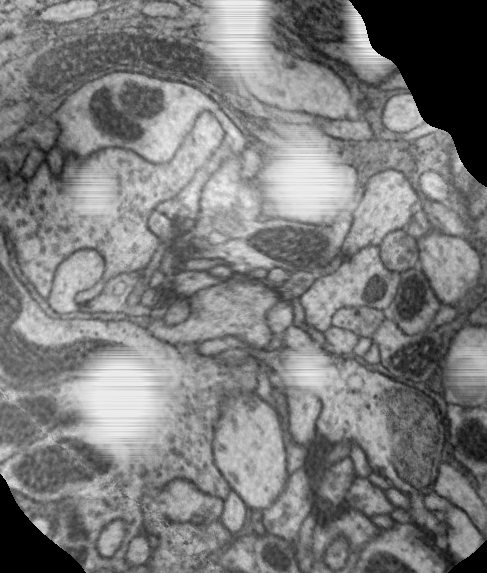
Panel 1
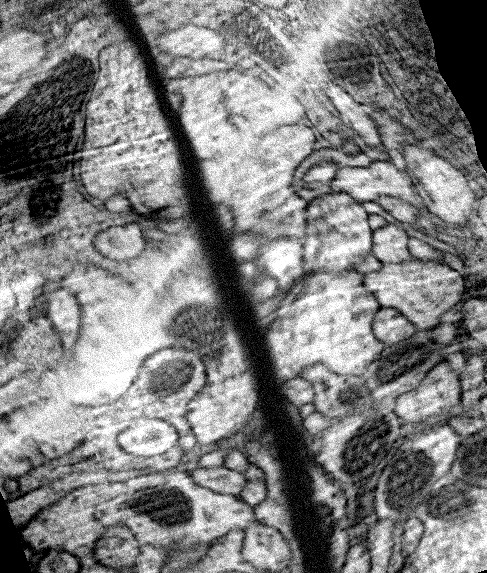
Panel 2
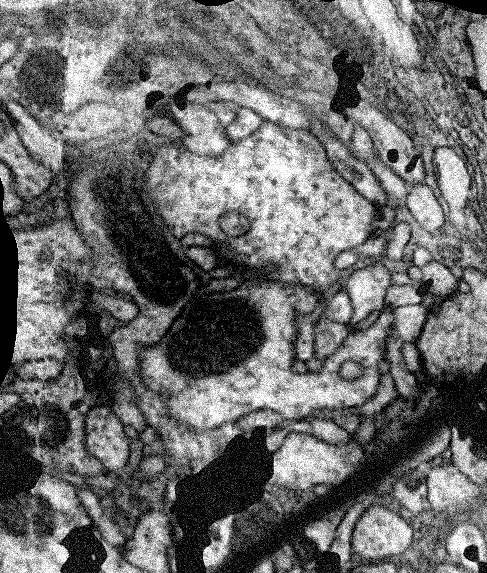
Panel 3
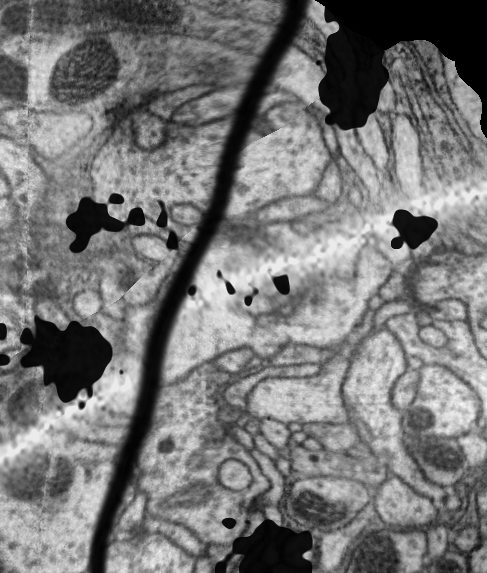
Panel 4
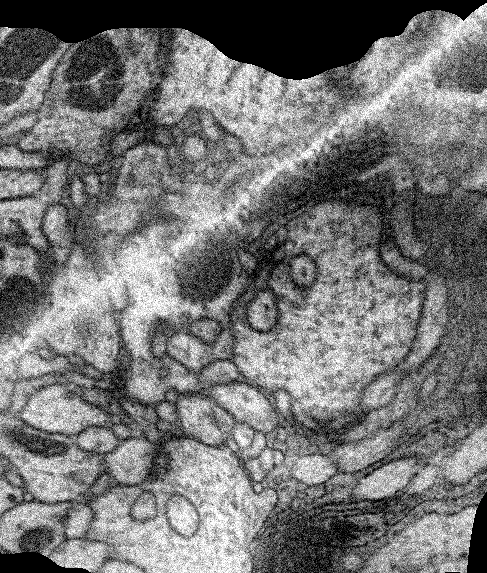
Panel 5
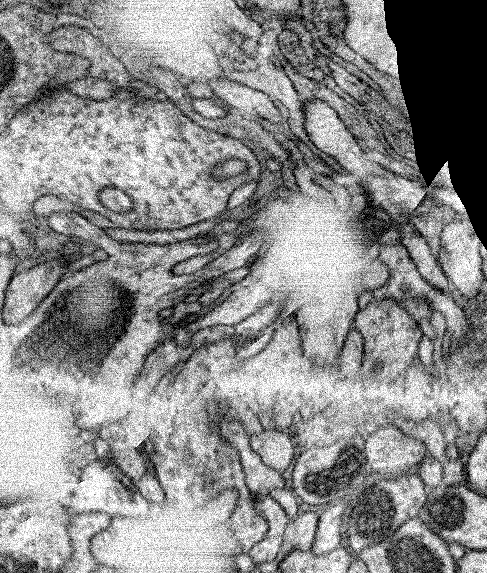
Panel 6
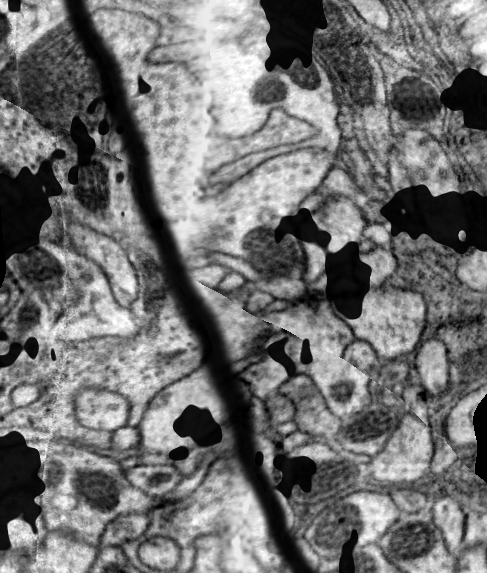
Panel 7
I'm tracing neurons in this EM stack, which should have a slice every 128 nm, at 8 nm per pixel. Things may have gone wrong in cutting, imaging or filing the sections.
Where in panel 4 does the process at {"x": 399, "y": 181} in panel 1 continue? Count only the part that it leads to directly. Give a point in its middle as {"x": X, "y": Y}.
{"x": 446, "y": 407}

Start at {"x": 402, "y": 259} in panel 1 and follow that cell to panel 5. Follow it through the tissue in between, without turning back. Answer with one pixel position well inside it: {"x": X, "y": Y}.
{"x": 99, "y": 440}

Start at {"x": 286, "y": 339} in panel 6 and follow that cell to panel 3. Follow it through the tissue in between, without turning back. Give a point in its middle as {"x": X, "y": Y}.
{"x": 304, "y": 461}

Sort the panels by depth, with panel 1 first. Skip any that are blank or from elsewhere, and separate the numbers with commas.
1, 7, 2, 6, 4, 3, 5

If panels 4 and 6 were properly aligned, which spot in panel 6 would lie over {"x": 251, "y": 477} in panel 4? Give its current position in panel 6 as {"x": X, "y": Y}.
{"x": 266, "y": 468}

